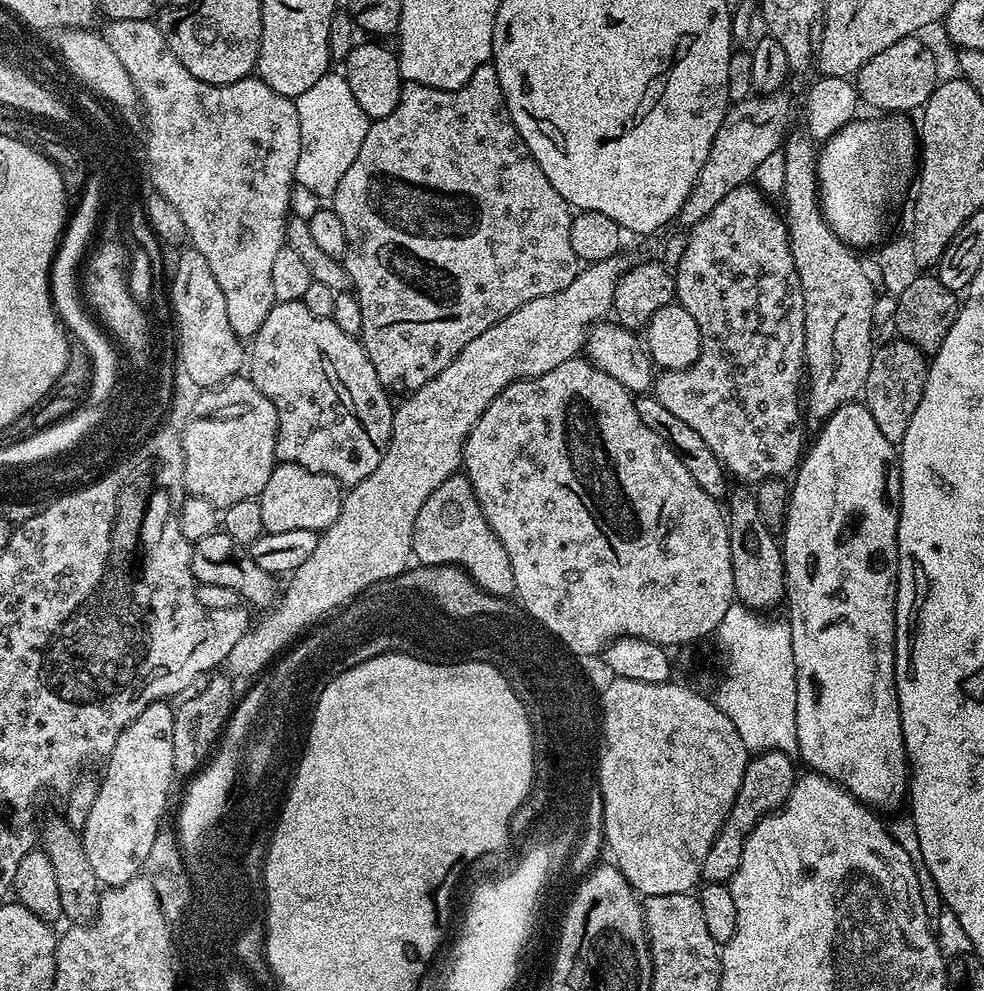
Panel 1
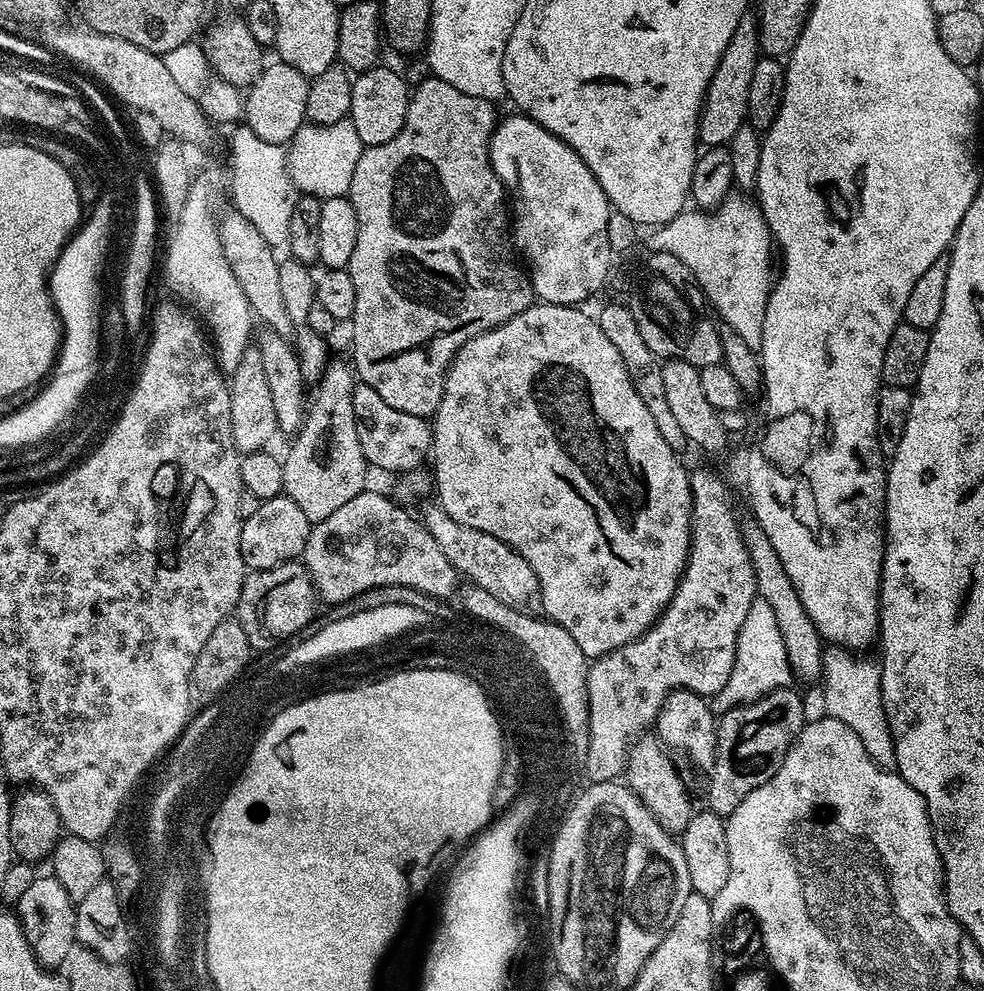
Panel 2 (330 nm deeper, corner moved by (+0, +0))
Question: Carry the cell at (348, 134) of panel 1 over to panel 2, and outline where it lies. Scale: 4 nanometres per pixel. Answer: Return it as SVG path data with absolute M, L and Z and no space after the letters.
M351 119L330 124L307 123L296 132L287 147L288 173L297 191L320 199L345 196L364 145Z

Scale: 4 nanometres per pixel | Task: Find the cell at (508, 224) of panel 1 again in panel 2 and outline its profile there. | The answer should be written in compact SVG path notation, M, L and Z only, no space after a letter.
M429 75L420 85L411 89L408 98L408 113L406 122L402 122L402 130L390 138L390 142L382 142L378 146L367 146L363 149L358 164L354 169L353 181L350 182L347 197L352 201L354 214L358 218L358 242L354 246L354 254L350 254L347 269L354 282L354 314L350 321L352 327L352 356L351 363L359 379L386 406L394 406L394 410L402 410L402 414L414 414L425 418L435 417L444 393L444 375L452 364L457 350L470 338L483 332L494 330L510 318L522 314L534 302L532 281L525 269L516 265L513 245L510 243L510 208L504 205L506 189L498 174L492 169L488 147L492 141L492 131L498 123L498 115L493 101L483 100L470 94L462 94L462 90L454 90L437 76Z

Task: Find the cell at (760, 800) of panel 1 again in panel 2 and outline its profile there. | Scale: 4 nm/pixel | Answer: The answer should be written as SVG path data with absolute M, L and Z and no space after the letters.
M792 686L779 688L749 704L739 704L719 717L714 737L716 757L706 776L707 811L721 818L732 816L746 794L758 790L758 786L770 782L770 778L778 774L778 766L782 766L790 746L806 723L804 704L794 689Z

